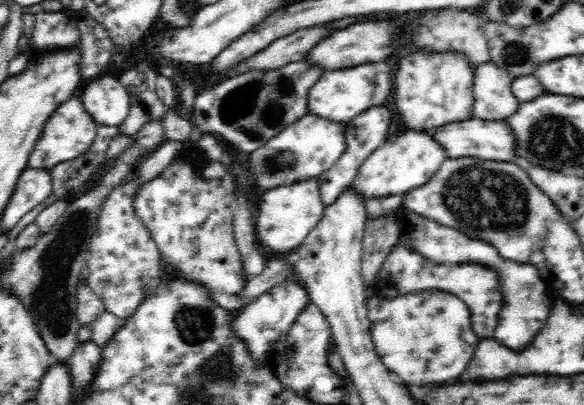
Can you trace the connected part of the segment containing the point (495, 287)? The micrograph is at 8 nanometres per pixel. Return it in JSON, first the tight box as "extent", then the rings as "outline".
{"extent":[374,243,501,337],"outline":[[[399,243],[390,251],[374,283],[381,299],[396,299],[402,295],[416,295],[424,291],[442,291],[456,295],[470,309],[472,330],[482,337],[492,337],[501,309],[500,280],[496,271],[476,264],[433,263],[416,252],[413,245]]]}

